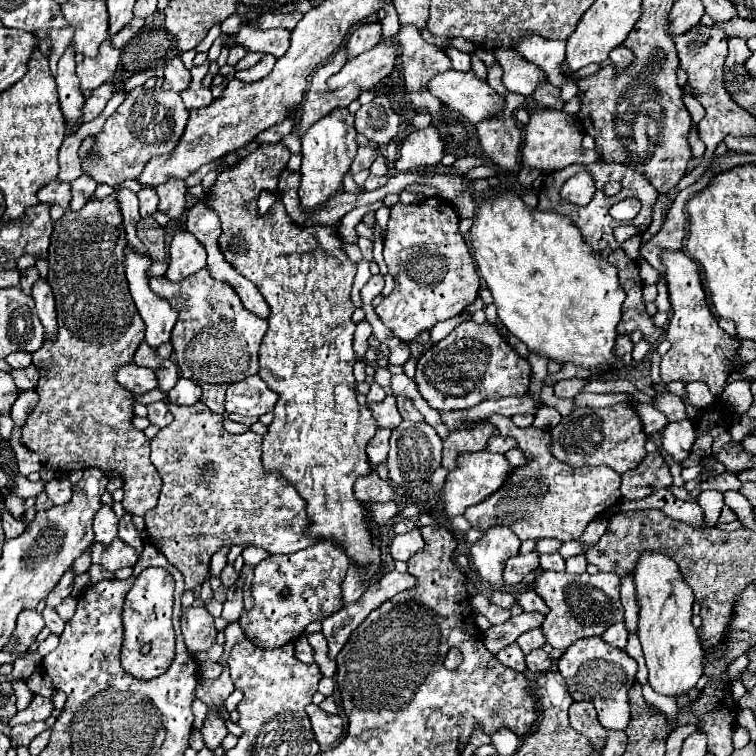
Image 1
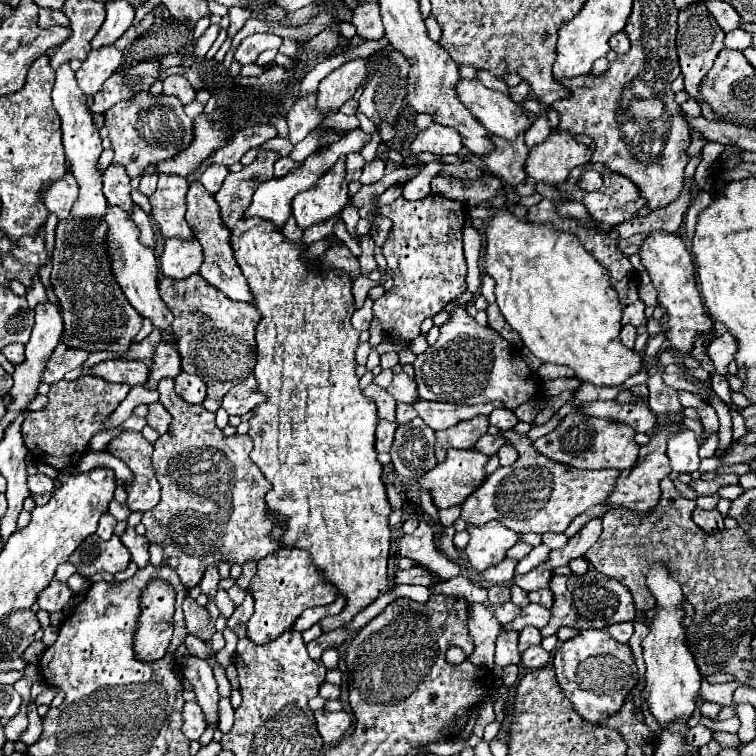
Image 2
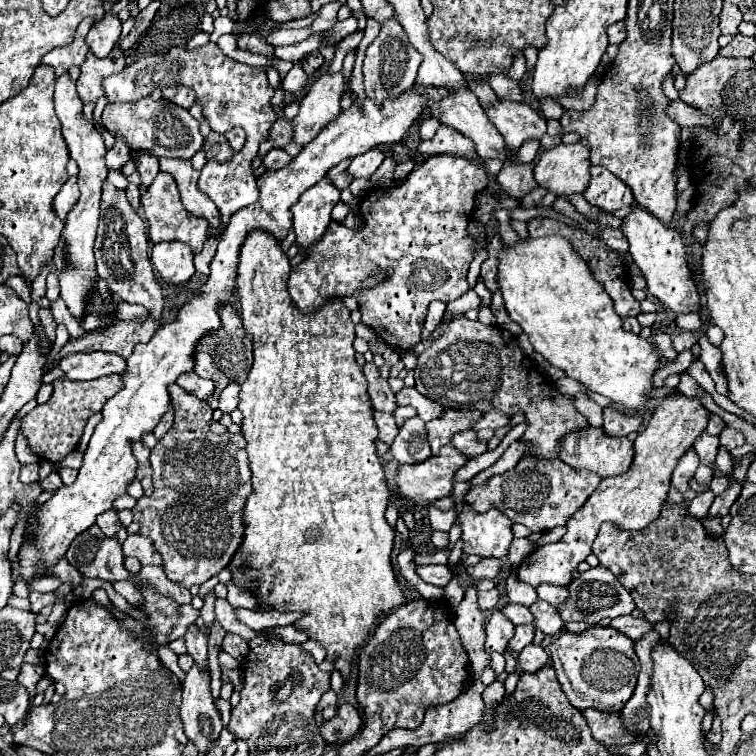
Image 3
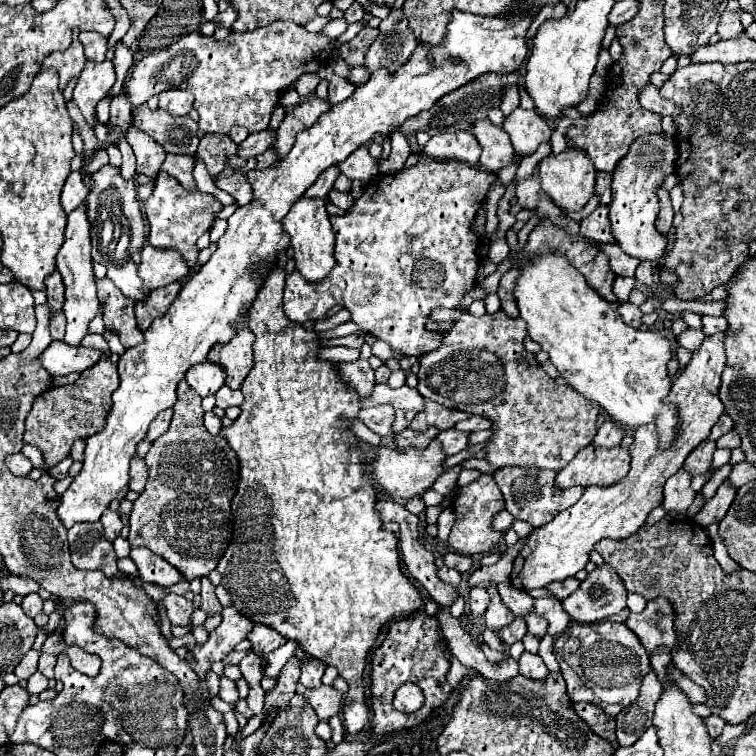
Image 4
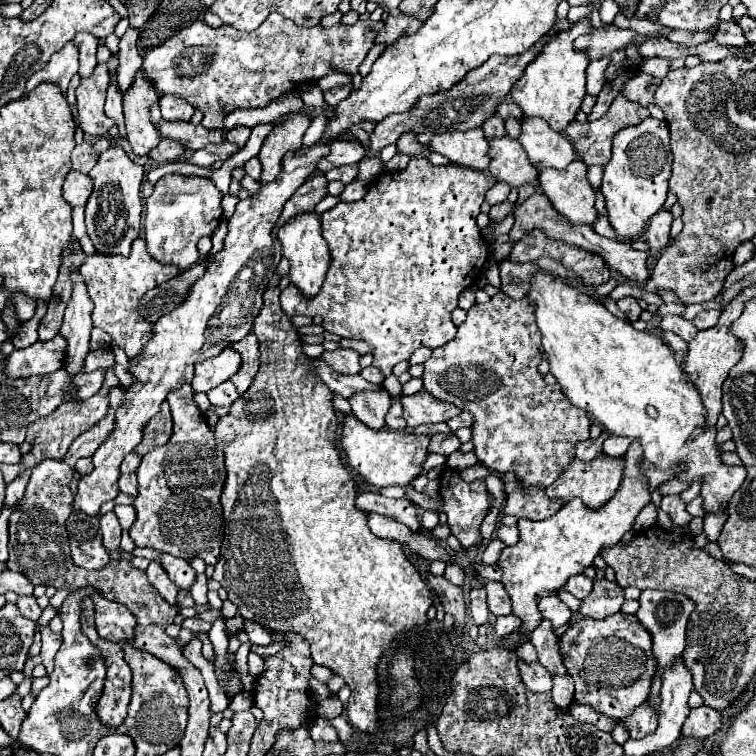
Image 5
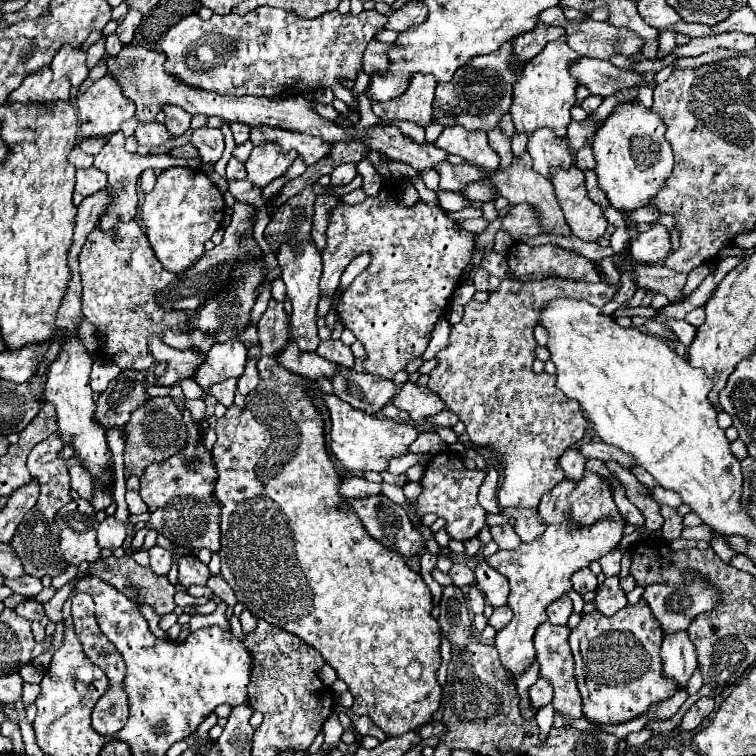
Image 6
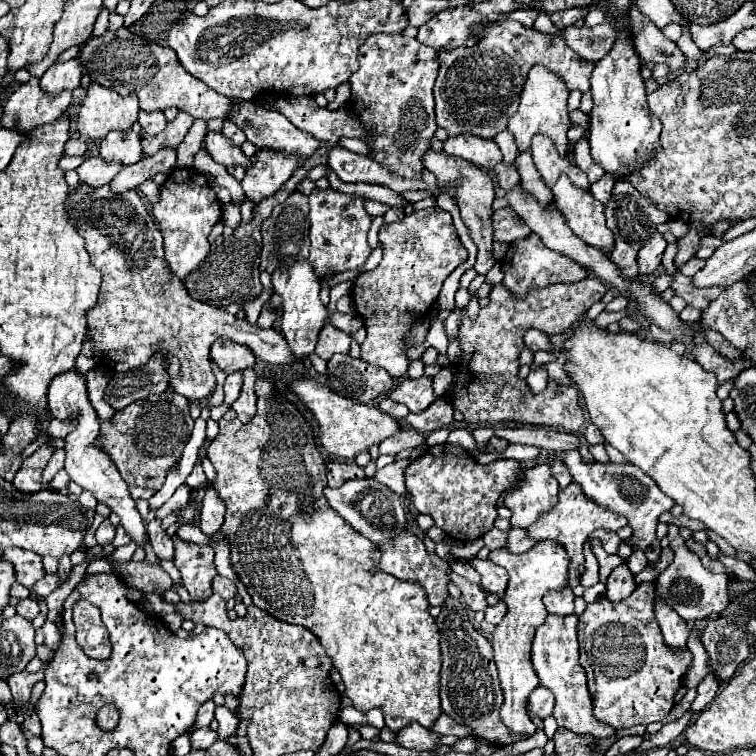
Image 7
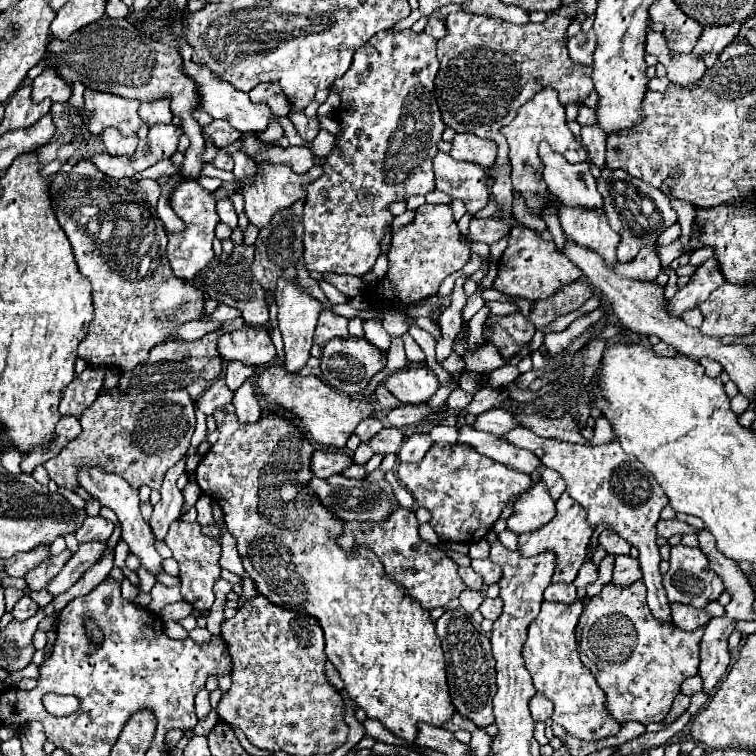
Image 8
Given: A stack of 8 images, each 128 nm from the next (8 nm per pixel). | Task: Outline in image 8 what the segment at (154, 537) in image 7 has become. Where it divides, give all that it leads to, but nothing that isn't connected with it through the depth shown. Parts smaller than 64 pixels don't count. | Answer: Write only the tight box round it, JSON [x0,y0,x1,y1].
[150,458,186,540]

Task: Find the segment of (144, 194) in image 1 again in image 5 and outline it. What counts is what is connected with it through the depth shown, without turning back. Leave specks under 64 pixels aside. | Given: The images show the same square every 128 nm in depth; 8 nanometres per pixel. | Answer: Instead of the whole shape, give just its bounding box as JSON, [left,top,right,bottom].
[124,72,160,156]

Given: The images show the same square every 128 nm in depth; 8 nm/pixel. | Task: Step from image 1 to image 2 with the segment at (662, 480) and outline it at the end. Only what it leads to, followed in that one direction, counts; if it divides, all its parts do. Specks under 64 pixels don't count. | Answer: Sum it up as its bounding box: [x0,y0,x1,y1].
[606,424,678,512]

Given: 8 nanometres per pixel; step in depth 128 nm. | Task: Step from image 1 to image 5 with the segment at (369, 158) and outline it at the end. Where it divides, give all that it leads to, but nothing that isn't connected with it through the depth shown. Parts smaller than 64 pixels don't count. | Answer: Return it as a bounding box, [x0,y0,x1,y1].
[276,172,328,230]

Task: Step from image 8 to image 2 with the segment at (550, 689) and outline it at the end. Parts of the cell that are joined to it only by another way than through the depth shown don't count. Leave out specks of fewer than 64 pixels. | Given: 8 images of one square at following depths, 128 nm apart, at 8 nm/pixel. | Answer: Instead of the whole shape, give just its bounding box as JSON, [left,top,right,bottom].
[494,602,520,624]

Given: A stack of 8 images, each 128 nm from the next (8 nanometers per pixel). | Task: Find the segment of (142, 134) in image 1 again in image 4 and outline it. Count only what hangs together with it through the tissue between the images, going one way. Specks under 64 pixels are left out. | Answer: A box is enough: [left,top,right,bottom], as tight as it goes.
[132,104,198,154]

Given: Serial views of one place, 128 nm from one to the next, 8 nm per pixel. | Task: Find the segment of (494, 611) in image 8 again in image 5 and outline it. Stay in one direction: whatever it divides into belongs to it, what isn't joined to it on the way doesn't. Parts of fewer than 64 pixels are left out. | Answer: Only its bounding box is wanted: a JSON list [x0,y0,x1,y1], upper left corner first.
[494,614,522,638]

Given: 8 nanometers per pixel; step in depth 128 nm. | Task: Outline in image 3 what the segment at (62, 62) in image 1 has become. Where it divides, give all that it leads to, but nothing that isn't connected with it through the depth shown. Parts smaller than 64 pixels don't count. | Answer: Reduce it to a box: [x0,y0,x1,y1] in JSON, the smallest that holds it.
[54,74,108,318]

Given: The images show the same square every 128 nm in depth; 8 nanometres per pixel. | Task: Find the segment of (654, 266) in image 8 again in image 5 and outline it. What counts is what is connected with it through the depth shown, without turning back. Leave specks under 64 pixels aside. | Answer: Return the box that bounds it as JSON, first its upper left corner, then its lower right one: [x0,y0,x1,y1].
[644,210,672,252]

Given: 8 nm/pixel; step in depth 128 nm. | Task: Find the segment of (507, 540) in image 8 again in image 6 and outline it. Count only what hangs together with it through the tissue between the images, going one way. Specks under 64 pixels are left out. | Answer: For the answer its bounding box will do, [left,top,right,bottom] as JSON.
[502,508,546,542]

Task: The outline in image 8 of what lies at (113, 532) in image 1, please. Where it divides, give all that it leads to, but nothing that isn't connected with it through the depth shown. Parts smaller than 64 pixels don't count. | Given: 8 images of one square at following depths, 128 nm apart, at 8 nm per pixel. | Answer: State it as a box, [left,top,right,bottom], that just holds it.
[76,518,114,544]

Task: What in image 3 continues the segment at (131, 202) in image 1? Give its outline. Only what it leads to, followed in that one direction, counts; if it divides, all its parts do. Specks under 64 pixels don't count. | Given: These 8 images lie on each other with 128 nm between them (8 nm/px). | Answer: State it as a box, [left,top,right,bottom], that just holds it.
[106,140,130,172]

